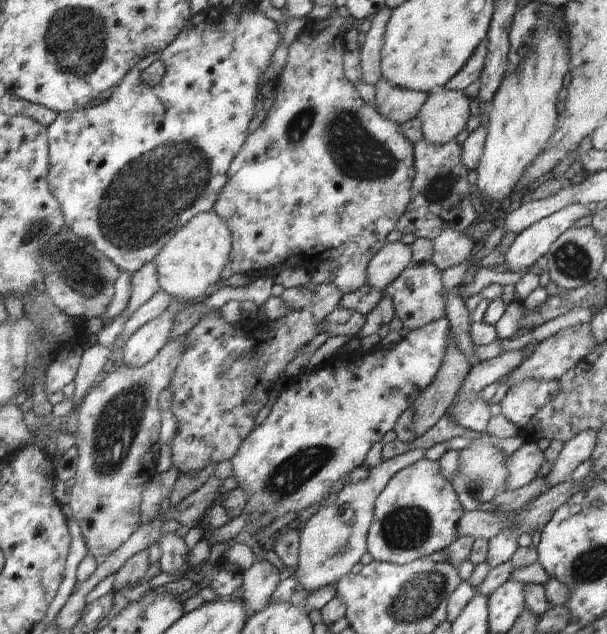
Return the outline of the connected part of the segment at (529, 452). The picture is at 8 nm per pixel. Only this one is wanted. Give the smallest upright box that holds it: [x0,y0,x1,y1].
[506,442,544,490]

